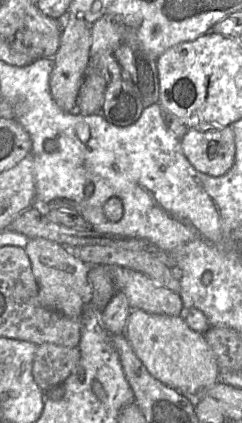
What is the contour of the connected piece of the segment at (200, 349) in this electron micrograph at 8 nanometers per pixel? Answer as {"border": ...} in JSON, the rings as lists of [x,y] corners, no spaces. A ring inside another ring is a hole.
{"border":[[[130,308],[124,336],[155,379],[193,400],[220,382],[218,364],[204,335],[192,330],[180,315],[152,314]]]}

